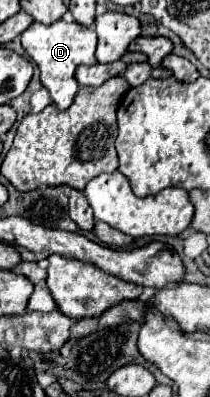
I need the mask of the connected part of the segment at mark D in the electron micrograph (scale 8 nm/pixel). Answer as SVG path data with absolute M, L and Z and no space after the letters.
M63 19L51 23L51 25L39 25L33 23L23 35L21 45L25 53L37 63L41 71L41 83L49 91L51 101L57 105L57 109L67 109L73 103L73 97L79 89L75 81L75 69L79 65L95 65L95 47L97 47L97 35L91 27L83 27L79 23L65 23Z

